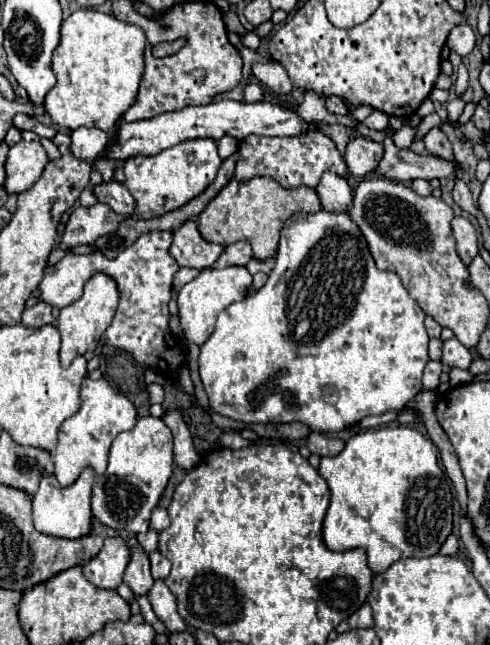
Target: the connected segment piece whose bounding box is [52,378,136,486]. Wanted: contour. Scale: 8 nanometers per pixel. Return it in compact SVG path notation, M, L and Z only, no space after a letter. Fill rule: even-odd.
M84 378L80 386L80 410L66 418L58 428L58 446L54 452L54 466L56 466L56 480L62 486L72 486L84 468L92 468L96 476L102 476L108 466L108 450L112 440L126 430L136 426L136 408L134 404L108 386L106 380L90 380Z

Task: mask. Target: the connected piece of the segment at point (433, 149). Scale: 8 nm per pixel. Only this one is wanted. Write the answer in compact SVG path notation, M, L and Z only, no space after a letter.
M432 128L432 130L424 136L424 144L426 144L426 150L428 150L432 156L438 156L438 158L442 158L442 160L454 160L452 144L448 142L446 134L444 134L440 128Z

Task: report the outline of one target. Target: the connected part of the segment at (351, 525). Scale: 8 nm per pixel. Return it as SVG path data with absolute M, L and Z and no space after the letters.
M382 426L352 436L338 456L322 458L320 476L326 480L332 496L322 524L326 548L344 552L362 548L374 574L384 572L400 558L426 558L438 554L452 532L452 494L444 472L438 466L438 450L430 438L408 426Z

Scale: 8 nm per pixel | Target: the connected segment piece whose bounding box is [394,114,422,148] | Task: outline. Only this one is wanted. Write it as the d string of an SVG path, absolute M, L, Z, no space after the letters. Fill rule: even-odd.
M414 114L414 116L410 118L410 122L394 134L394 144L396 144L398 148L410 148L412 138L414 138L420 122L422 122L422 116L420 116L420 114Z

